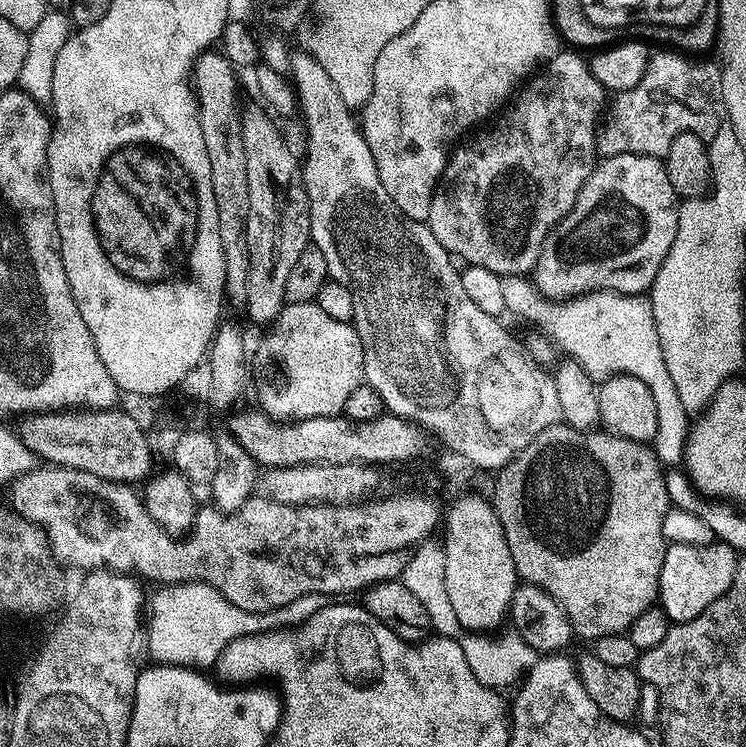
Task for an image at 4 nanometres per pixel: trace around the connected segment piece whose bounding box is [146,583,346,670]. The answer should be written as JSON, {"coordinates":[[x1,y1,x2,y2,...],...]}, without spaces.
{"coordinates":[[192,583,169,585,156,591,150,606,150,618,146,624,146,650,149,657,152,656,155,663,164,666,191,667,205,669,206,666,213,666,223,655,224,648,238,637,256,636,264,632,281,630,280,628,297,628,308,621,318,611,330,605,342,605,346,598,342,595,326,595,321,592,304,594,296,598,294,602,286,606,276,607,268,612,250,612,241,610,234,606,222,593,206,583]]}

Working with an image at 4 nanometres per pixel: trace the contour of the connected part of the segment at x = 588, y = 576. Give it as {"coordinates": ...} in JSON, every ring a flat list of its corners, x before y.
{"coordinates":[[567,426,557,427,539,436,526,450,522,451,504,468,495,473,496,489,490,495,490,503,496,510,502,530,506,534,506,546,510,546,510,558,514,558,517,577,525,584,533,584,549,592,559,600,568,621,577,637,585,636,588,642,595,642,606,634,627,633,628,628,642,614,642,610,653,607,660,594,660,575,664,561,666,541,662,534,662,518,666,518,670,501,664,482,665,469,656,458,656,453,645,444,638,444,621,436,613,436,604,430,594,430,589,434,576,432]]}

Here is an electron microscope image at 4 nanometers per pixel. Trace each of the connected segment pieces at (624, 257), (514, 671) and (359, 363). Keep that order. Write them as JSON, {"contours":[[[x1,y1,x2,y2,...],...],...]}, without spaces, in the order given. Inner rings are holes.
{"contours":[[[629,152,601,159,595,171,592,172,590,178,582,186,582,190,578,194,574,206,566,214,566,218,560,220,560,223,553,228,544,243,544,250,540,255,539,262,536,264,534,283,541,292,553,298,571,298,585,292,621,292,627,296,638,296,647,293,652,287,654,278,658,274,666,254,670,254,670,246,674,246,674,234,678,230,679,213,678,197,674,186,670,186,670,178,664,169,663,159,654,156,639,156]],[[435,539,423,540,421,544,412,549,412,556,408,560,402,573,402,582,422,606,426,606,426,612,430,614,432,627,441,636,449,636,451,640,459,640,462,650,466,654,466,662,470,662,470,670,474,670,474,678,482,682,487,688,505,690,512,683,515,685,533,668,538,659,538,653,526,646,526,642,515,634,504,637,500,644,487,644,487,639,476,634,462,635,462,629,458,618,454,618,454,610,450,606,450,598,446,598,446,586,444,585,444,545]],[[315,302,285,303,270,331,268,344,276,360,266,361,260,372,260,381,256,384,259,407,269,416,285,422,341,415,346,398,350,398,350,393,364,380,364,351,355,327,346,322,334,322,334,318,328,317]]]}

